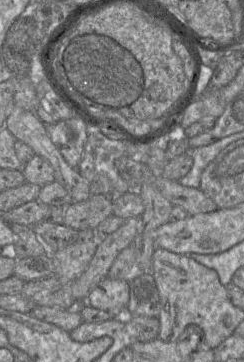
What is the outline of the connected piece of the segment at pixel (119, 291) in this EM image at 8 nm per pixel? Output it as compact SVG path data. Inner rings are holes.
M106 277L90 292L86 303L109 312L113 317L121 317L125 315L129 299L129 282Z

